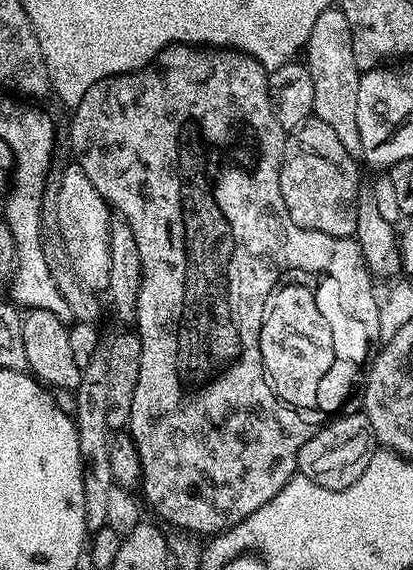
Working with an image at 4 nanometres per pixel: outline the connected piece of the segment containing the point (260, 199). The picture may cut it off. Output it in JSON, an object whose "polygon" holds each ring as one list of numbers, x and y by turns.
{"polygon":[[172,44,163,52,159,52,157,58,151,60,147,67,119,76,106,76,93,84,73,108,71,116,74,116,70,120,70,148,74,151,73,159,84,170,84,174,88,174,92,186,96,186,96,190,106,199,107,205,113,206,117,215,126,217,126,221,132,226,132,234,136,234,136,246,140,246,142,281,136,298,133,323,136,325,138,337,142,339,142,349,140,378,136,378,136,394,132,394,128,435,134,440,142,467,141,499,150,503,150,508,159,516,159,521,167,520,178,527,175,529,185,530,190,534,223,532,237,523,244,522,250,514,255,513,260,506,264,506,284,489,285,484,298,472,301,447,312,435,312,427,310,428,309,422,302,417,305,415,297,408,284,406,275,396,262,367,258,339,262,319,265,317,265,303,271,292,280,284,278,275,281,272,289,273,301,261,311,261,314,256,318,256,318,252,324,255,358,256,358,245,350,238,304,230,296,226,292,218,288,218,288,206,284,206,284,198,280,194,278,173,282,165,282,151,286,145,287,133,283,132,280,122,276,122,272,114,267,69,243,52]]}

